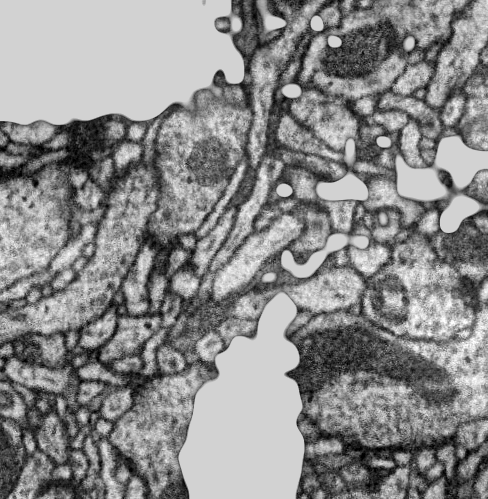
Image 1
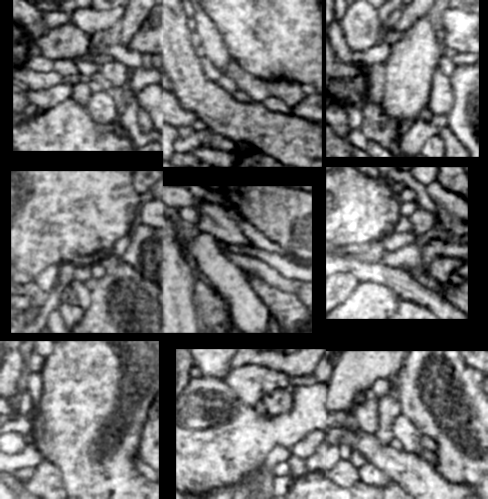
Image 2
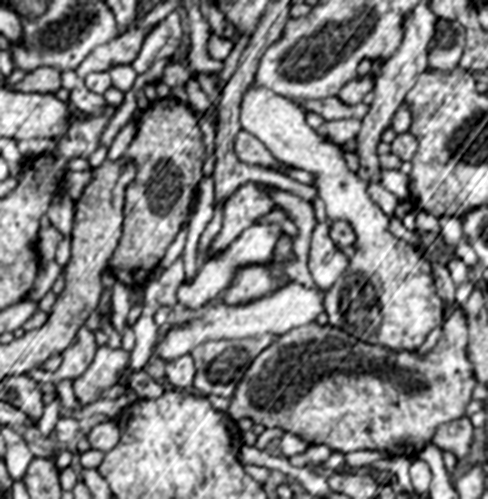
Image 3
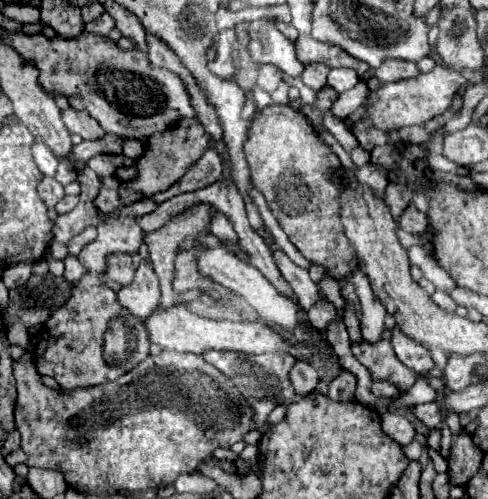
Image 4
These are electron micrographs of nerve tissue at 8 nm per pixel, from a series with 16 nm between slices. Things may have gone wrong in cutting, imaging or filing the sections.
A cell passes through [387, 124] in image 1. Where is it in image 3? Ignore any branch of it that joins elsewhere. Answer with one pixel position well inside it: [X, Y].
[340, 131]

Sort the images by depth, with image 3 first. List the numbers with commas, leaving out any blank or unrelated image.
3, 2, 4, 1

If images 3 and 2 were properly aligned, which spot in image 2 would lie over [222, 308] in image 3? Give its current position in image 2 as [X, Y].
[189, 276]

